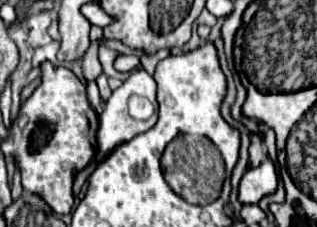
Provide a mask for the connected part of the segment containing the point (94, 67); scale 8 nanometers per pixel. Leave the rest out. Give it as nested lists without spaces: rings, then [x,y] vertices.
[[[100,39],[92,42],[84,61],[82,61],[82,75],[86,81],[96,81],[98,75],[102,75],[103,69],[98,59],[98,49],[104,40]]]

